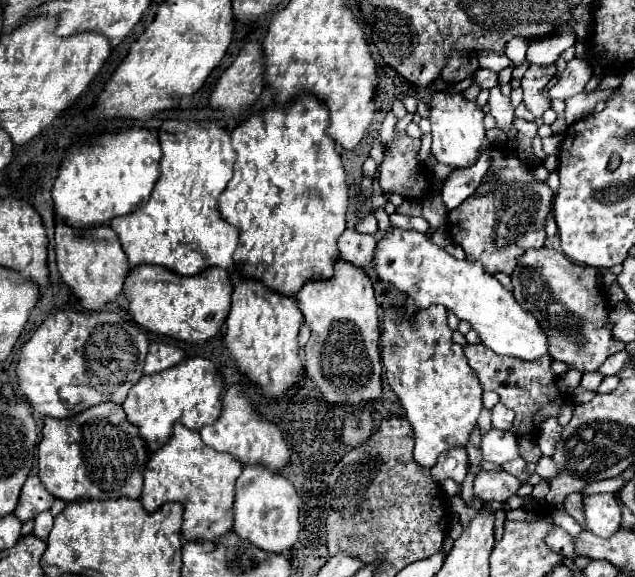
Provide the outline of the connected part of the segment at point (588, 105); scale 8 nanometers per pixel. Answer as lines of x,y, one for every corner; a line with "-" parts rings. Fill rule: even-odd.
605,89
605,91
593,91
593,93
585,93
583,91
577,97
569,97
569,101
565,101
567,103
567,109
565,109
565,121
567,121
567,125
573,125
581,117
587,117
593,111
593,107
599,101
609,99
613,91
617,91
617,89

